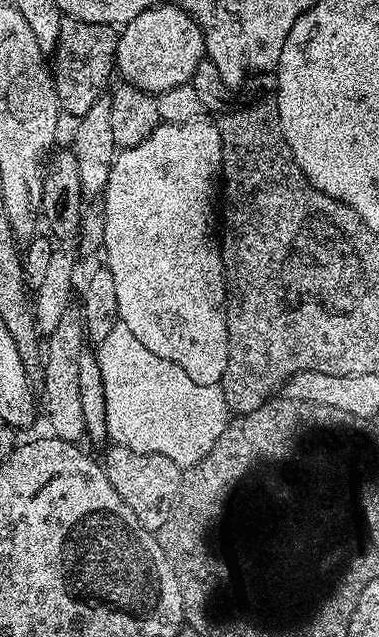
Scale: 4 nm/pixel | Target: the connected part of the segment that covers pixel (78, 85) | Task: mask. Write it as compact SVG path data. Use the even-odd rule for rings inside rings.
M68 16L62 17L51 71L58 104L66 115L74 114L74 119L79 120L91 112L91 104L95 104L95 100L99 100L110 89L114 81L113 74L115 78L118 37L118 31L112 25L75 22Z

